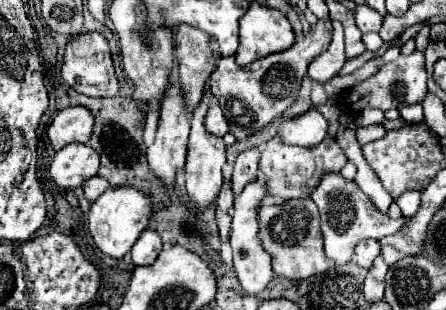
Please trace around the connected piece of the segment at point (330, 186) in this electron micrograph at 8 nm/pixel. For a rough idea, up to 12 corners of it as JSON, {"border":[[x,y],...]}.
{"border":[[341,173],[311,193],[325,253],[343,267],[361,239],[393,235],[391,219]]}

